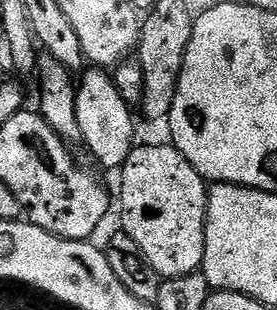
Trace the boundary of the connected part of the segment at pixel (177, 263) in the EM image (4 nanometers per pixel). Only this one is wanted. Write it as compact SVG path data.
M166 144L136 146L122 163L120 228L136 242L136 246L140 246L140 250L144 250L144 258L152 262L152 270L171 280L201 269L206 241L208 184L177 148Z

